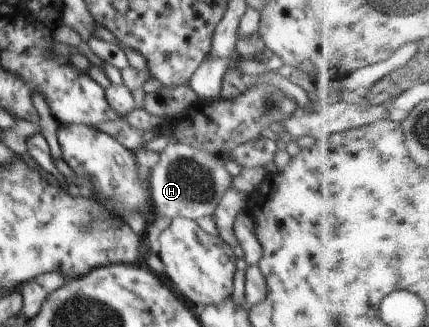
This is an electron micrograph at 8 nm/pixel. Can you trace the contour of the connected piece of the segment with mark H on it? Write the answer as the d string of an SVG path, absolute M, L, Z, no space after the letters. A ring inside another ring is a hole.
M169 142L160 153L159 162L149 170L152 210L172 220L185 217L195 221L202 216L213 216L223 195L231 187L231 179L220 155L191 145Z

